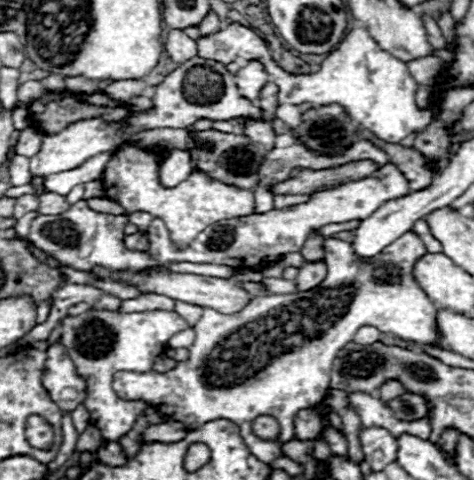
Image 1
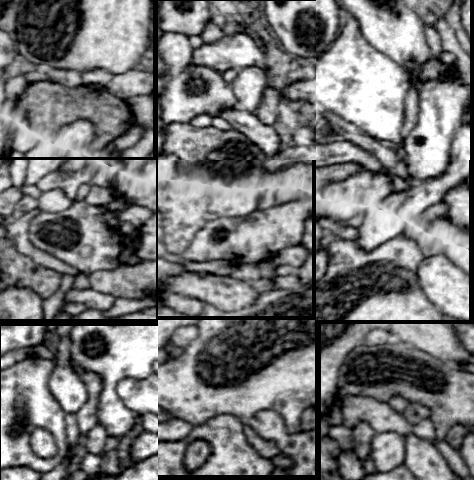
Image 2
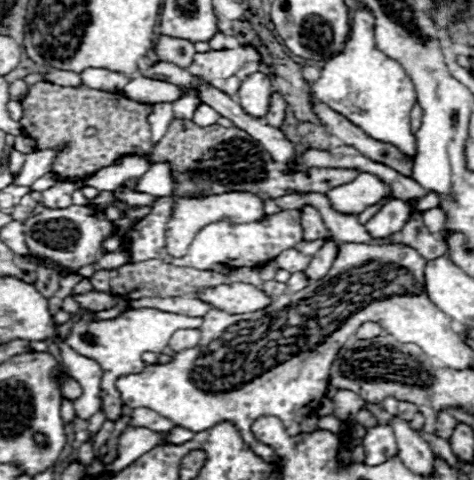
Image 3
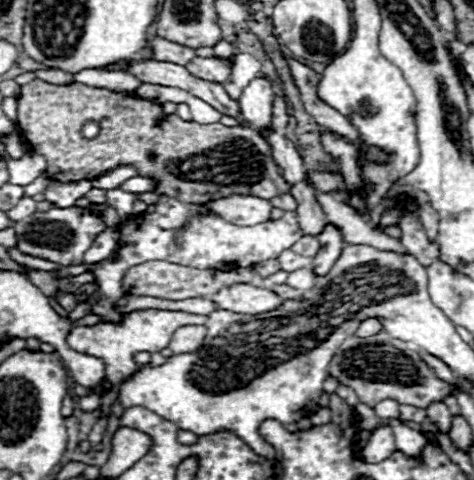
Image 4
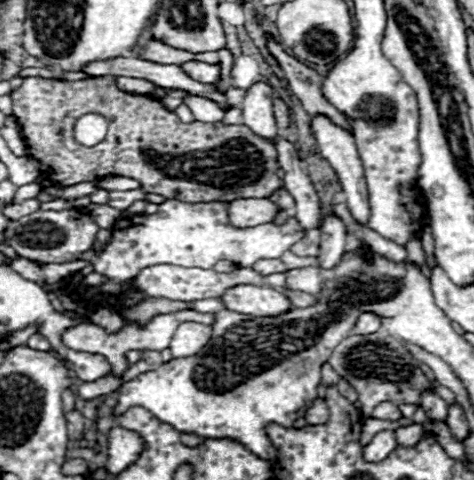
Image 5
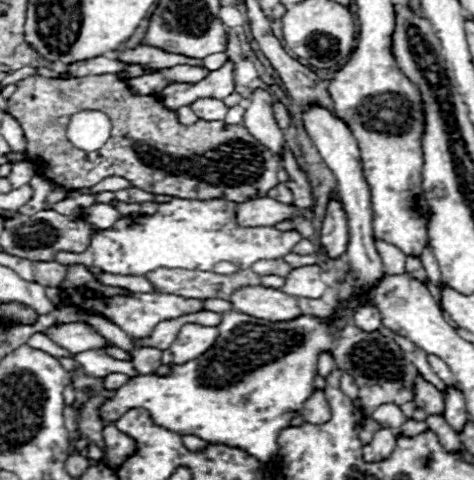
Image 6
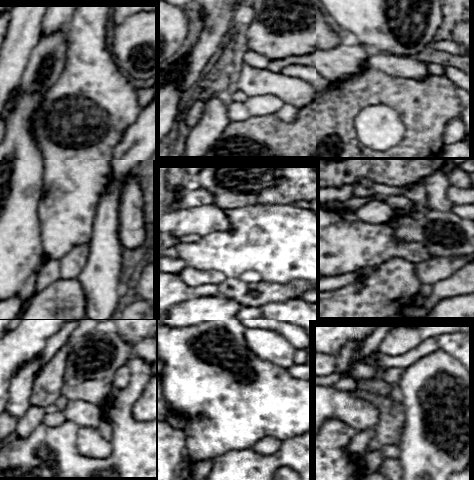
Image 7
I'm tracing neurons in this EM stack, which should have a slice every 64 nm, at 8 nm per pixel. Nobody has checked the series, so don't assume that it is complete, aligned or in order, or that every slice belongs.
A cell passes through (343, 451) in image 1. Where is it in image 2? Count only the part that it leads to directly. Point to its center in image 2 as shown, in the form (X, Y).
(343, 434)

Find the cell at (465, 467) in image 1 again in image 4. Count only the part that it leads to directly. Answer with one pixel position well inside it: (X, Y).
(460, 432)

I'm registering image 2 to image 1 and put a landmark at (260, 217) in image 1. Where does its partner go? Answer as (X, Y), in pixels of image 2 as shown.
(259, 213)

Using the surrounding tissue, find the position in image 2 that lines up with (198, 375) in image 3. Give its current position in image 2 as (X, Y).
(200, 371)

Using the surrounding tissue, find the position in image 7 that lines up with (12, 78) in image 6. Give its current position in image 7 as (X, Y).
(455, 75)

